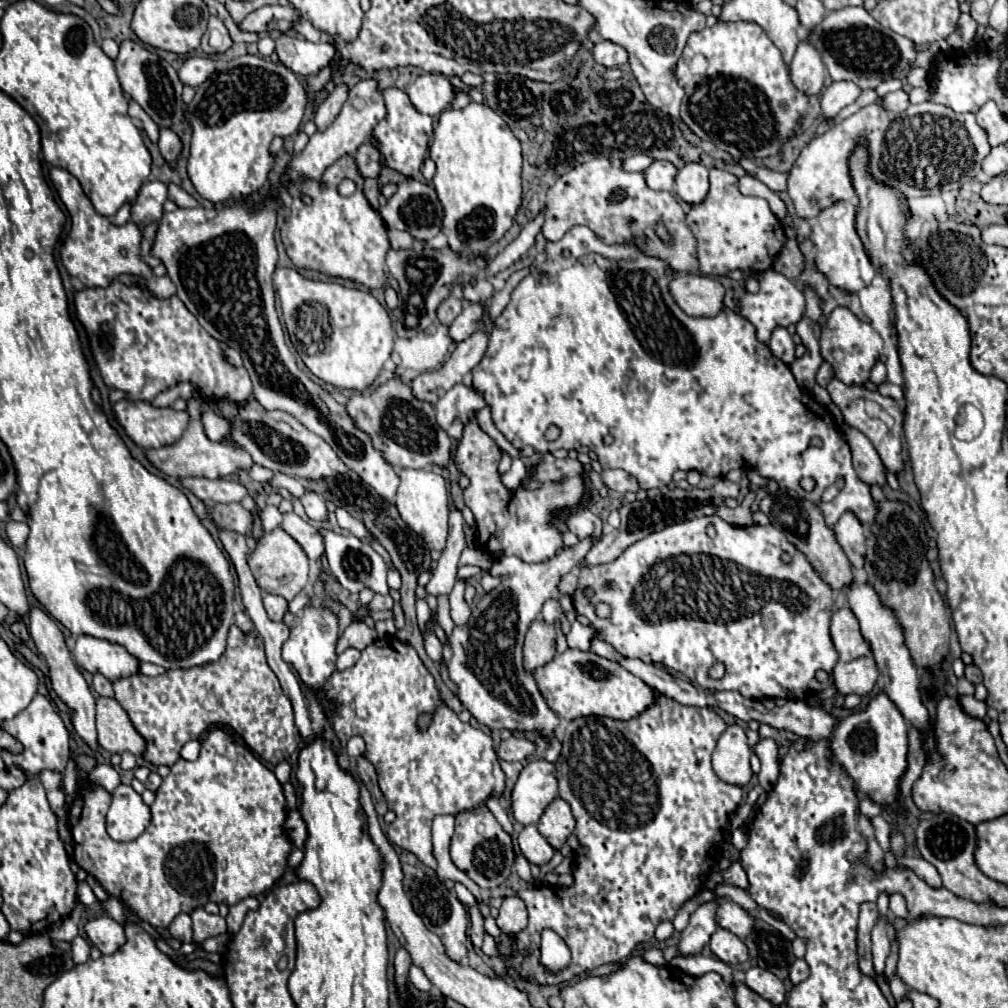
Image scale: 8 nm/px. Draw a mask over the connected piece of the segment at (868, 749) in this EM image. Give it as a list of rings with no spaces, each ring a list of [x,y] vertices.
[[[879,692],[875,698],[871,698],[863,710],[853,712],[845,720],[841,720],[841,724],[835,728],[831,736],[831,750],[833,750],[833,760],[849,772],[859,792],[869,794],[881,806],[883,804],[889,804],[893,808],[897,806],[899,780],[907,768],[907,724],[903,724],[903,714],[885,692]]]

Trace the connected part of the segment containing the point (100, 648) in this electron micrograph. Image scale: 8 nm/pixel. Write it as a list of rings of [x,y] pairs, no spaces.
[[[77,636],[73,646],[75,662],[87,672],[103,674],[109,680],[119,680],[139,672],[139,660],[121,644],[113,644],[93,636]]]

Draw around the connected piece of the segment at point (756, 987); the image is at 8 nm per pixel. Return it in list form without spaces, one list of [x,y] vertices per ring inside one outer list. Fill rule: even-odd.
[[[749,968],[745,972],[745,984],[775,1006],[779,1006],[785,1000],[785,984],[763,968]]]

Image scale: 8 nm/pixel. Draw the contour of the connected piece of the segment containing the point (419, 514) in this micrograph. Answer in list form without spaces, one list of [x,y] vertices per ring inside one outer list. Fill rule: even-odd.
[[[401,470],[401,484],[397,490],[397,510],[401,518],[437,552],[445,550],[447,540],[447,516],[449,516],[449,496],[445,480],[431,470]]]

